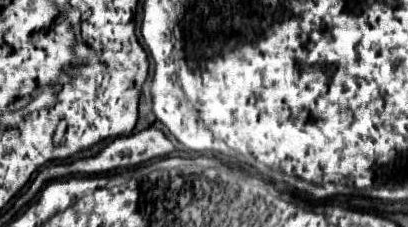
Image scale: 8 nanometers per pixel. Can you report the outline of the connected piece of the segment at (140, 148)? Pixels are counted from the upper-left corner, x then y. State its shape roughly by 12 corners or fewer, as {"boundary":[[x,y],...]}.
{"boundary":[[147,128],[111,140],[95,156],[61,164],[61,176],[131,168],[175,146]]}

